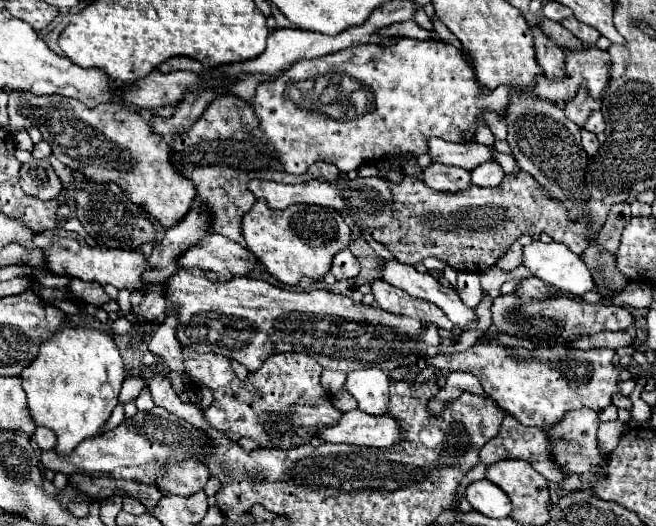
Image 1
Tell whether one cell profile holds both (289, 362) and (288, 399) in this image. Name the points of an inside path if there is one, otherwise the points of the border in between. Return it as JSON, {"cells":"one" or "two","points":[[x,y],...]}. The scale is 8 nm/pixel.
{"cells":"one","points":[[294,395]]}

